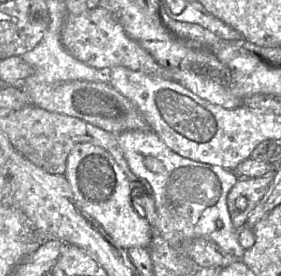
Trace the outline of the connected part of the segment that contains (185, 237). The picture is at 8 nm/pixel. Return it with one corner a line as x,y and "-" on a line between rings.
151,129
128,131
117,135
118,143
131,171
152,188
156,209
157,232
174,249
184,252
196,238
213,240
222,250
241,259
245,249
239,243
239,231
235,229
227,207
227,196
239,177
223,167
193,161
172,151

